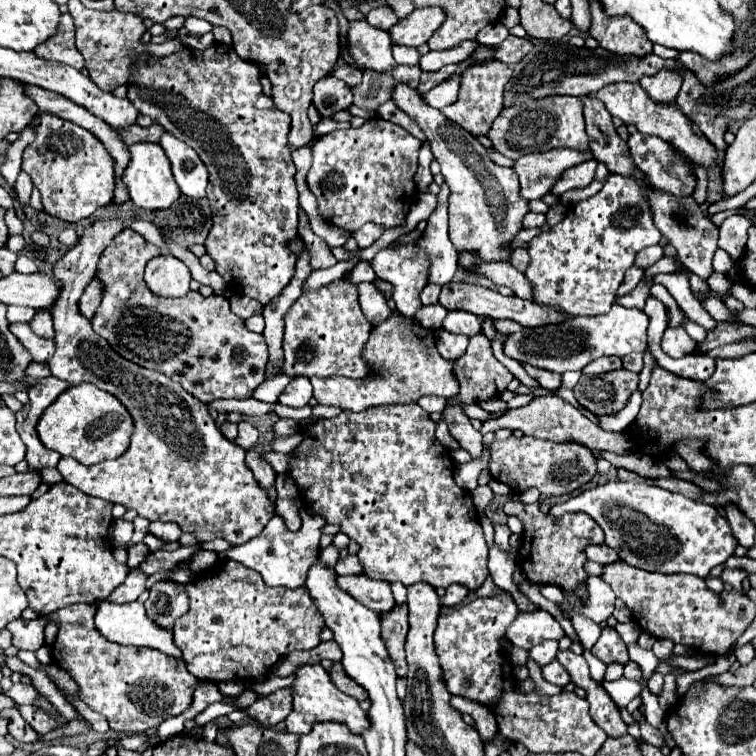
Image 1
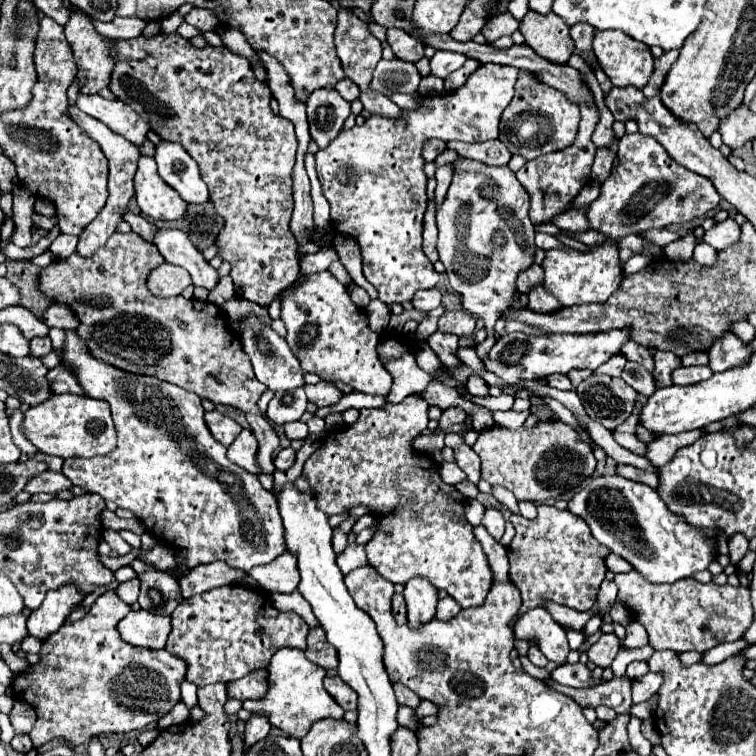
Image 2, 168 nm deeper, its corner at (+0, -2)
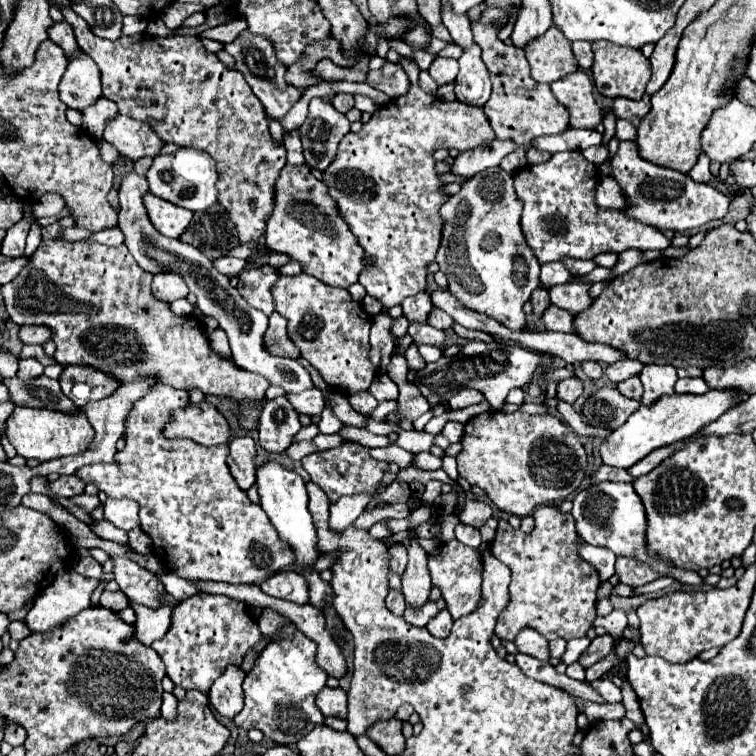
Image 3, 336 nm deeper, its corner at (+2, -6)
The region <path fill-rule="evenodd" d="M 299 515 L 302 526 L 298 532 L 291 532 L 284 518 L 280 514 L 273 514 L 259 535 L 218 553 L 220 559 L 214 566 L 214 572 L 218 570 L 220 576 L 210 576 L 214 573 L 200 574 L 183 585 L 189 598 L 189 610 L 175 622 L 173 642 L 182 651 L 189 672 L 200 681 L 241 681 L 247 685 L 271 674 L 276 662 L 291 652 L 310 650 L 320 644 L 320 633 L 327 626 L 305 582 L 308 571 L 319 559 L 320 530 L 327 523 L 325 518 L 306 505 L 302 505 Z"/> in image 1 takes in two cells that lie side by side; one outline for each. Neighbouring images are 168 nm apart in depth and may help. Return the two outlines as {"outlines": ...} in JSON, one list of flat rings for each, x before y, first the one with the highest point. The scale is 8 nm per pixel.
{"outlines":[[[302,505,299,515,302,519,302,526,298,532,288,530,284,518,275,513,272,518,269,518,269,522,265,523,265,528,259,535,248,539,248,542,244,544,219,552,219,558,229,558,244,563,244,566,261,574,268,586,284,586,290,589,301,588,305,585,308,571,319,559,320,530,327,523,325,518,320,517,312,510,312,507,306,505]],[[229,558,219,559,217,564,214,566,214,572,217,570,220,576,210,576,214,573,200,574,194,576,193,580,190,580,190,582,183,585,185,594,187,594,187,598,189,598,189,610,185,616,180,617,179,621,175,622,173,629,173,642,175,642,176,647,182,651,183,660,186,661,189,672,194,674,194,676,196,676,200,681,215,683,241,681,241,683,247,685,248,683,258,680,258,678,271,674,271,670,273,666,275,666,276,662,287,657,291,652,310,650,320,644,320,633,324,628,327,628,327,626,324,621,324,616,316,607,316,601,312,598,306,585,301,586,301,588,293,589,284,586,268,586,264,582,264,579,262,579,261,574,258,574,256,570,252,570,247,566,244,566,244,563,236,562]]]}

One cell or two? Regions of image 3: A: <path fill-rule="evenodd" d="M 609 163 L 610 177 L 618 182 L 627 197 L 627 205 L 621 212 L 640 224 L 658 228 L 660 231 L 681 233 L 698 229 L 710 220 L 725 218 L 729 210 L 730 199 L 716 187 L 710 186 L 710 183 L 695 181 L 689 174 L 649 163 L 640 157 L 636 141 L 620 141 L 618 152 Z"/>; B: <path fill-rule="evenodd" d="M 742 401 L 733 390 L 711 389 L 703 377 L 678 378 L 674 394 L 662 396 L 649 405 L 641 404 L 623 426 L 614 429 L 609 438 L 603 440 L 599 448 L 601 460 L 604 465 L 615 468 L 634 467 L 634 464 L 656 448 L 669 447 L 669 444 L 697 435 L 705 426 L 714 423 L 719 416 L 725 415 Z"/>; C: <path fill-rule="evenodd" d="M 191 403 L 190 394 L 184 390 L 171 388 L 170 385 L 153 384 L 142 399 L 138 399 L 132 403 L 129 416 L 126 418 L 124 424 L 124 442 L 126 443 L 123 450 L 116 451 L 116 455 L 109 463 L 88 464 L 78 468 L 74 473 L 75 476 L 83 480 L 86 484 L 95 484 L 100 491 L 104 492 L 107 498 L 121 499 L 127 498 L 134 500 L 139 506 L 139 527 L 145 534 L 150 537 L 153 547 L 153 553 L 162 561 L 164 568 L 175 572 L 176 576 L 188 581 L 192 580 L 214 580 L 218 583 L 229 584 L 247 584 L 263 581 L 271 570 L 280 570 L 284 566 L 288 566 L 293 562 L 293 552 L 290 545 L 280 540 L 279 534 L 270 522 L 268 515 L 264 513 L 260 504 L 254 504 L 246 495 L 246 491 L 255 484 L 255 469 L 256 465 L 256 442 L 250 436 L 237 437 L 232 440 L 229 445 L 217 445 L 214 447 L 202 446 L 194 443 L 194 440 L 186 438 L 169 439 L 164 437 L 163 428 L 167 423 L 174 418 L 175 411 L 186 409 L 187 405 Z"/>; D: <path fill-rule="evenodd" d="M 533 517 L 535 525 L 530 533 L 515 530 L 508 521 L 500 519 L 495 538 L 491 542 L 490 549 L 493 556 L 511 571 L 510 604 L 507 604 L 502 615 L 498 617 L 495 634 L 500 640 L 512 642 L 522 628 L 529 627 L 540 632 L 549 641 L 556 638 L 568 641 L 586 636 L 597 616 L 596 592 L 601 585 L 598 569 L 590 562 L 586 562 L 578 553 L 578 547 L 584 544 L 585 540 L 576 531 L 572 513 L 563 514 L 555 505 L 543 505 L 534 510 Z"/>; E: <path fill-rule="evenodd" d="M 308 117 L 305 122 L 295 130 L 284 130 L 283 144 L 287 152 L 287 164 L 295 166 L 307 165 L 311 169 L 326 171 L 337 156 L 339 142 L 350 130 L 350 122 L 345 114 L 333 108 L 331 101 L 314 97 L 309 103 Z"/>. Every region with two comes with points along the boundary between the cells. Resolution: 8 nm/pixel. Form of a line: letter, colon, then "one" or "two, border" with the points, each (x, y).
A: one
B: two, border (711, 389), (702, 393), (675, 393)
C: two, border (229, 445), (225, 463), (229, 469), (229, 474), (245, 491)
D: one
E: two, border (299, 128), (298, 134), (305, 164)

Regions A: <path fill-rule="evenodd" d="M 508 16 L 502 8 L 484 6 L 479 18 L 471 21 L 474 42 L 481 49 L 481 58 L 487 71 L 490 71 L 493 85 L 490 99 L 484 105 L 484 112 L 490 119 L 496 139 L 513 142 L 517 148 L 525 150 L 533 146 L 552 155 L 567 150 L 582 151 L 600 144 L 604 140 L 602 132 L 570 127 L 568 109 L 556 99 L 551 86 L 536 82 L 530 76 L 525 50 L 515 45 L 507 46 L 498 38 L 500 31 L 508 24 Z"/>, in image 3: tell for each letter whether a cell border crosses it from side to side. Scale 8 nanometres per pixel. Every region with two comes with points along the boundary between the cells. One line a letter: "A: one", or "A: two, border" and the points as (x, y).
A: two, border (569, 127), (561, 133), (539, 135), (532, 142), (532, 145)

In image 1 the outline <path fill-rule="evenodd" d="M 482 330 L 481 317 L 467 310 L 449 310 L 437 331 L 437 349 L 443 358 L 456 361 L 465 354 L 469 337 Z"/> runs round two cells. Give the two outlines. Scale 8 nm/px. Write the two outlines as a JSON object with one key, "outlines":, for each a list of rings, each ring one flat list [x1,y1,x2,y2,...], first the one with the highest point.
{"outlines":[[[449,310,442,323,442,329,451,334,471,337,482,330,481,317,468,313,467,310]],[[442,328,437,331,437,349,443,358,456,361,465,354,468,345,469,337,467,336,451,334]]]}

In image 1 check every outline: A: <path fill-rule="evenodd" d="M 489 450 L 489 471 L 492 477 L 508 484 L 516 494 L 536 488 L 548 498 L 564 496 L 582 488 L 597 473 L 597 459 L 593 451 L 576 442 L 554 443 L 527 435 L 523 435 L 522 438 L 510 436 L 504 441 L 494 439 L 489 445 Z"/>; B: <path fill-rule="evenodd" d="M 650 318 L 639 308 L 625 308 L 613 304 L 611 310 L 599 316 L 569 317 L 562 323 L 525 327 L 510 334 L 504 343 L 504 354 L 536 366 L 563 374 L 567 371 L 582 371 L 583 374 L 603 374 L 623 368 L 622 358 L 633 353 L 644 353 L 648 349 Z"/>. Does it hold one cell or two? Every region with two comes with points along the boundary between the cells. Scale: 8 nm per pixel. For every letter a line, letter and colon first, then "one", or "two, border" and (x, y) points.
A: one
B: two, border (620, 359), (616, 356), (603, 355), (596, 357), (580, 370)

